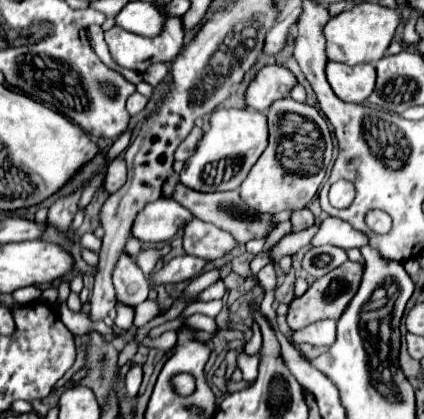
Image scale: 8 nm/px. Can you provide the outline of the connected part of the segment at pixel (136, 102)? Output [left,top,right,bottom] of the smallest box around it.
[126,93,148,115]

